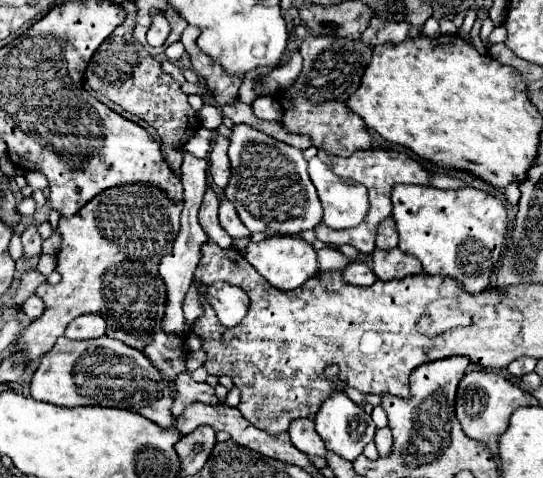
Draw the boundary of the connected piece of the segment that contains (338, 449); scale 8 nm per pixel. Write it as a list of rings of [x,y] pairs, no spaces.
[[[332,391],[328,395],[328,399],[318,409],[318,413],[314,417],[314,423],[316,423],[316,431],[324,439],[326,447],[332,453],[338,453],[348,461],[354,461],[362,453],[362,449],[374,439],[374,431],[376,431],[376,425],[372,421],[372,417],[364,411],[364,407],[354,403],[344,391]]]

